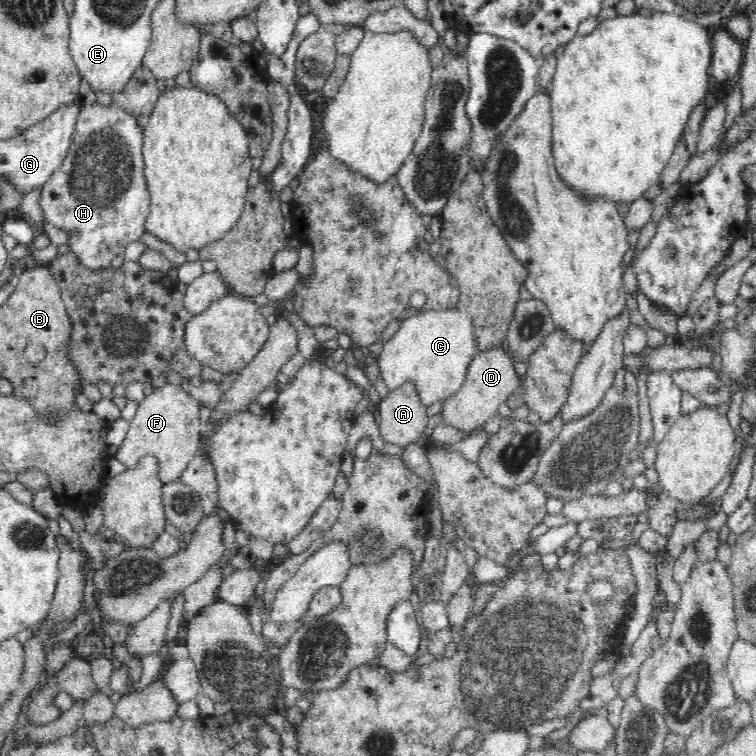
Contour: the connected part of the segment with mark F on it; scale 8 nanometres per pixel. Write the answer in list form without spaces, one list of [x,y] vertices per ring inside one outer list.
[[[167,383],[138,403],[138,410],[116,458],[131,468],[142,456],[154,454],[158,457],[159,477],[164,484],[176,481],[190,461],[202,453],[201,424],[200,406],[195,398],[182,388],[182,384]]]

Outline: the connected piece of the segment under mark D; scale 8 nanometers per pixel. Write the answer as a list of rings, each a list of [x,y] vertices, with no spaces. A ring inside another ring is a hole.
[[[505,344],[491,346],[490,348],[482,349],[476,353],[473,361],[470,363],[464,385],[452,397],[443,402],[443,410],[441,413],[444,419],[443,421],[467,433],[480,430],[485,422],[498,412],[500,404],[510,402],[510,396],[516,394],[516,392],[521,389],[523,380],[520,379],[520,374],[516,372],[516,368],[512,362],[513,355]]]

